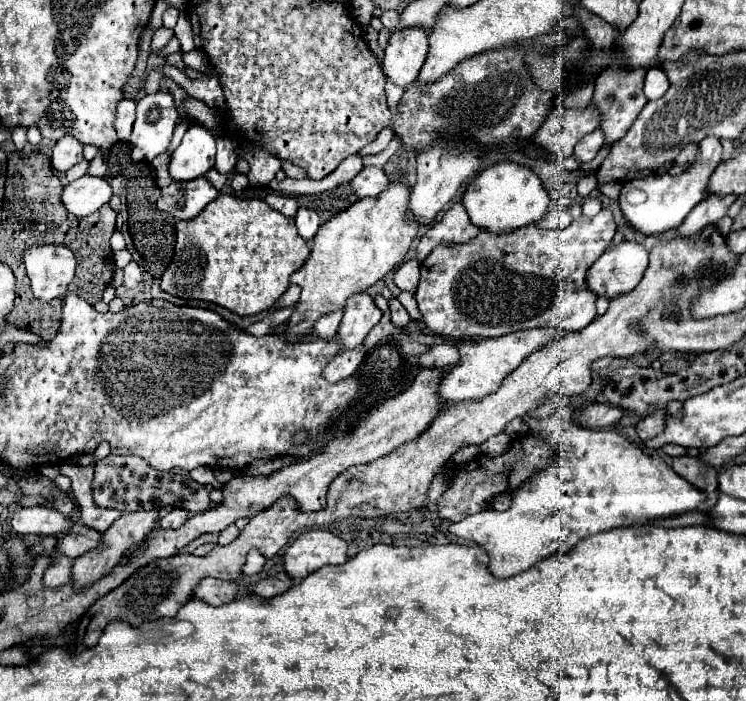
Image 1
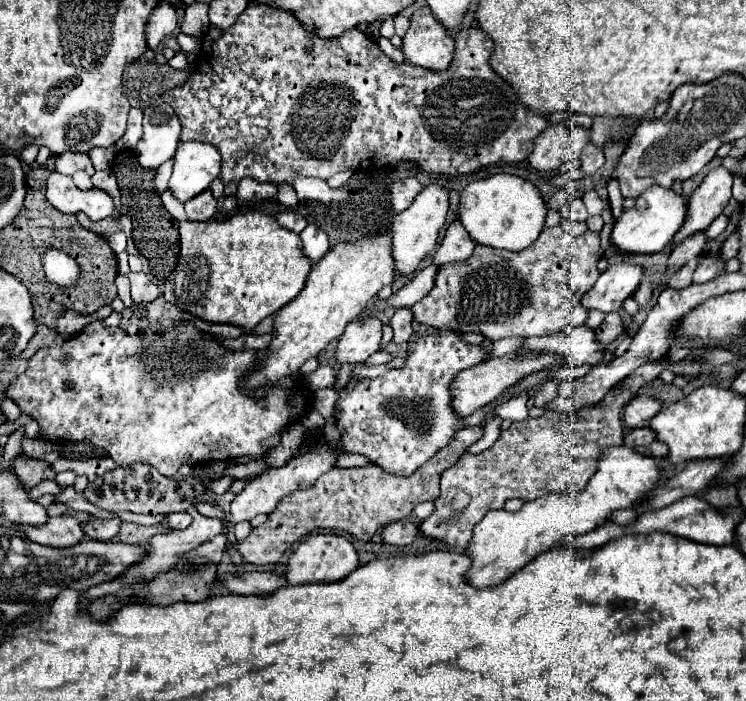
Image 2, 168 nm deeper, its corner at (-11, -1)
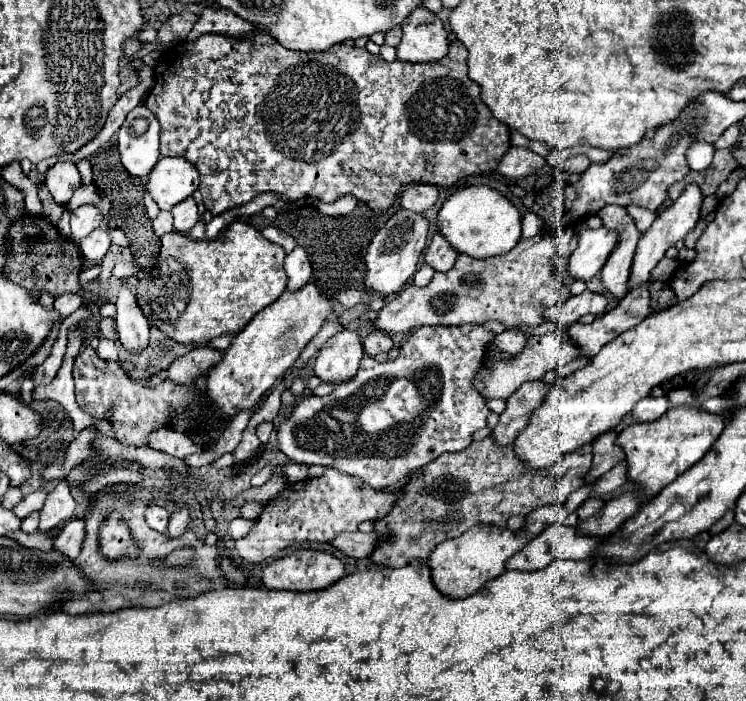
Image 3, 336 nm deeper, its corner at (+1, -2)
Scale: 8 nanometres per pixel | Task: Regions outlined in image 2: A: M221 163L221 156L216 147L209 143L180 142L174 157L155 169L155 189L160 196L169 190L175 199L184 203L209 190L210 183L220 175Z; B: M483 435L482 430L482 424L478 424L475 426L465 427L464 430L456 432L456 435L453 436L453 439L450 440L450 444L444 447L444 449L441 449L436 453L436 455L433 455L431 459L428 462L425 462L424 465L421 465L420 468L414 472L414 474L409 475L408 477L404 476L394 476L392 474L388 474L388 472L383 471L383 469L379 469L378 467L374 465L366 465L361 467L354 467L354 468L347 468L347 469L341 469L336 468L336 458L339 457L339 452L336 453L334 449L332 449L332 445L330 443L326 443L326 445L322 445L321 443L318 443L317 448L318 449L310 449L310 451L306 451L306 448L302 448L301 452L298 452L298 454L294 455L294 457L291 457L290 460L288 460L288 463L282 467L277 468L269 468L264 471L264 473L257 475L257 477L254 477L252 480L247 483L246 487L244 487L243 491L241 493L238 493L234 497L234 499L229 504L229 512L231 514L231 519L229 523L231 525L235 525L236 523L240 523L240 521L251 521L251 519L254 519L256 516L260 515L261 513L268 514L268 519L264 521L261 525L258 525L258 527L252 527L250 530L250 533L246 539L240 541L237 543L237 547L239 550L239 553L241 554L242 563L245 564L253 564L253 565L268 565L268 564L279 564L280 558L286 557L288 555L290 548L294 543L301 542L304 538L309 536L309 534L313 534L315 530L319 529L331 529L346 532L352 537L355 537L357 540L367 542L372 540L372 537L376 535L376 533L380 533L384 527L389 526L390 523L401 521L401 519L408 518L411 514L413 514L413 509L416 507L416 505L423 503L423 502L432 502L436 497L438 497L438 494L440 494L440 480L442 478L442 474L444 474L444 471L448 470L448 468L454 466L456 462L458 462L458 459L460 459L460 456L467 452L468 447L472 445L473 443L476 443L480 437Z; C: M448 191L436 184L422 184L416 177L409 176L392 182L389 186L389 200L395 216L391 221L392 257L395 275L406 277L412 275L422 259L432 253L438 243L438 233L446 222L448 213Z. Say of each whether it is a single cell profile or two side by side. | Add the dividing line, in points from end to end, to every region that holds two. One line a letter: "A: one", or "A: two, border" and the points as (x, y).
A: two, border (173, 158), (172, 170), (167, 185), (168, 189)
B: two, border (335, 468), (324, 472), (306, 488), (293, 490), (286, 494), (268, 514)
C: two, border (425, 185), (406, 208), (395, 214)

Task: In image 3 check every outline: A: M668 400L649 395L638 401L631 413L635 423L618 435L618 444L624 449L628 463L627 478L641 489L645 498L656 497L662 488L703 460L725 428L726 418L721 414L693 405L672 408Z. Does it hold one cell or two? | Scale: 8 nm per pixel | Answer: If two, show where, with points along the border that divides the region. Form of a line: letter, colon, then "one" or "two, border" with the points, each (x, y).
A: two, border (671, 407), (651, 421), (635, 423)

